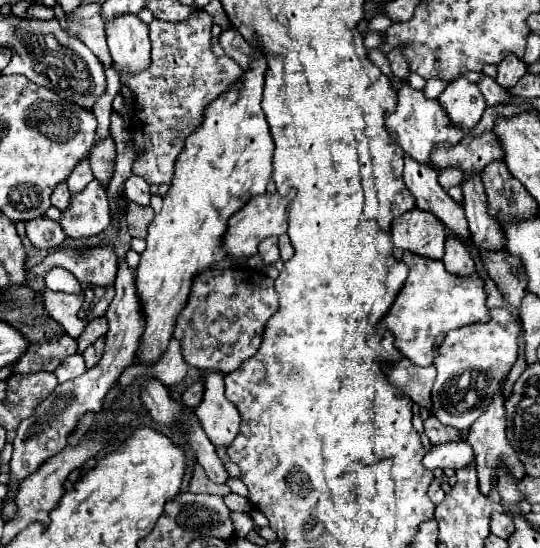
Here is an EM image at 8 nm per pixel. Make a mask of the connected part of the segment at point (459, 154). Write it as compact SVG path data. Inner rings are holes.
M484 132L480 138L466 136L462 142L454 146L438 146L432 154L432 162L436 168L446 166L460 166L466 176L474 172L482 172L492 160L502 160L504 148L500 148L500 140L496 132Z

